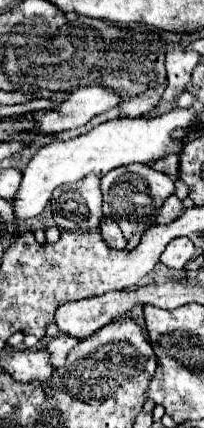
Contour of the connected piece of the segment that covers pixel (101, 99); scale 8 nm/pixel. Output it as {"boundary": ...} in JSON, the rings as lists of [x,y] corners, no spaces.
{"boundary":[[[84,86],[72,90],[52,110],[28,114],[26,118],[36,118],[40,122],[40,130],[36,130],[36,134],[54,134],[68,128],[84,126],[90,118],[94,118],[100,112],[116,108],[120,102],[120,94],[116,94],[110,88]]]}

